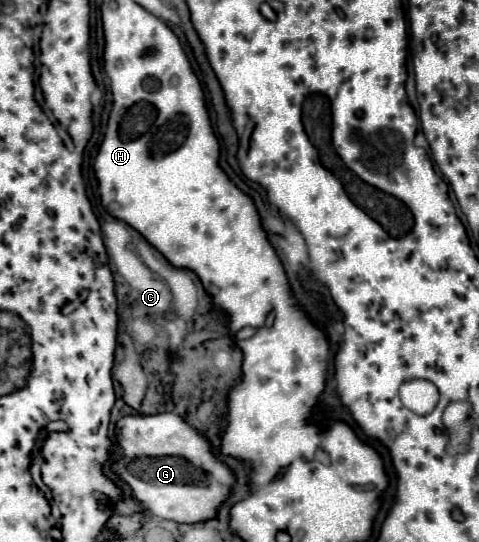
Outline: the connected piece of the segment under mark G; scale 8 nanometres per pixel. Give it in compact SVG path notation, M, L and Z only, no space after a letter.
M163 412L153 416L143 416L143 414L123 416L115 424L115 436L117 436L117 446L123 450L123 454L119 460L111 464L111 470L117 474L117 478L123 484L131 488L131 494L141 504L143 514L151 518L161 518L161 520L195 524L195 522L213 518L215 510L229 496L229 490L235 482L231 470L213 456L211 444L207 442L207 438L203 438L195 428L191 428L177 414Z

